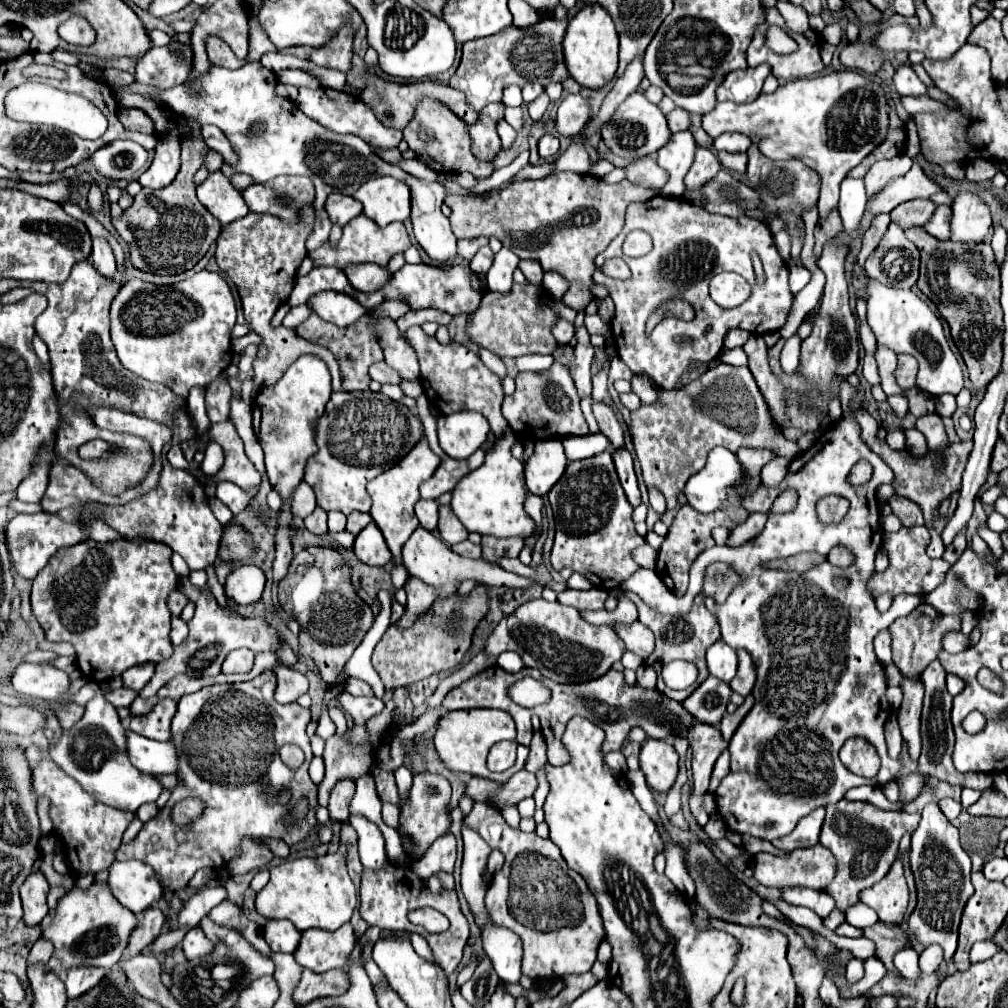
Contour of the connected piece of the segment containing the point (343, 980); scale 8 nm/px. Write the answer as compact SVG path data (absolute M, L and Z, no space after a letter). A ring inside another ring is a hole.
M334 969L328 973L302 971L302 977L300 977L298 985L294 987L292 999L298 1007L302 1007L302 1005L312 1003L314 999L338 997L338 995L346 993L348 987L350 987L350 981L342 969Z

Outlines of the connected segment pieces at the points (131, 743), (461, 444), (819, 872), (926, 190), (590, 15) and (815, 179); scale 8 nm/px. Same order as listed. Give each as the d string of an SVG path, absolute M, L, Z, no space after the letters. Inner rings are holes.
M126 731L126 749L132 765L144 773L160 775L176 771L176 751L170 741L160 743Z
M460 411L438 417L438 439L444 453L454 459L468 459L488 439L490 425L484 415Z
M820 844L796 849L788 857L776 857L770 853L756 853L750 859L750 867L754 871L754 879L766 887L802 885L802 887L822 891L822 887L828 885L828 881L832 881L832 877L834 877L834 857L826 847L822 847Z
M914 161L912 169L904 175L894 179L890 185L886 185L878 195L874 195L868 205L866 205L866 215L864 215L864 225L870 227L870 221L876 213L890 213L894 207L898 207L904 201L912 199L930 199L932 195L940 193L940 185L936 185L924 171L922 167Z
M584 5L570 19L562 47L570 77L576 79L580 85L600 89L614 79L614 73L618 69L618 33L612 17L608 17L608 11L600 9L600 5Z
M750 145L748 149L748 179L752 187L760 193L762 201L766 203L768 209L776 211L792 211L796 215L802 213L802 207L812 207L818 201L820 193L820 177L816 171L806 167L802 161L792 159L792 161L772 161L764 157L758 149L758 145Z

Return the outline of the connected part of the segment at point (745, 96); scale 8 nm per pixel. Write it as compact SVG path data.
M768 65L748 67L740 71L732 71L726 75L724 83L716 89L718 101L732 101L732 103L750 103L760 95L764 79L770 75Z

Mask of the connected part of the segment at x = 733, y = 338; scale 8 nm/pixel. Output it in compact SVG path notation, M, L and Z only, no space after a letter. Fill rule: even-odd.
M732 329L726 339L724 339L724 347L726 349L734 349L734 347L742 347L746 341L748 341L750 333L744 331L744 329Z

